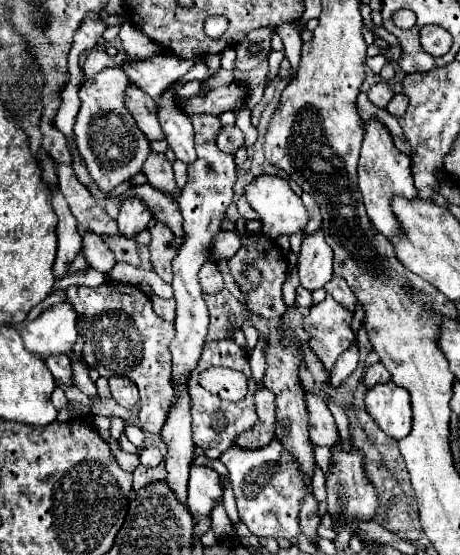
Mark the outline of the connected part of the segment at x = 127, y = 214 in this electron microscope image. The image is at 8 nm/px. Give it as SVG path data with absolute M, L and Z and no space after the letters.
M131 198L121 204L117 226L119 226L121 236L135 238L141 230L147 228L149 220L151 220L151 212L147 210L147 206L141 200Z

